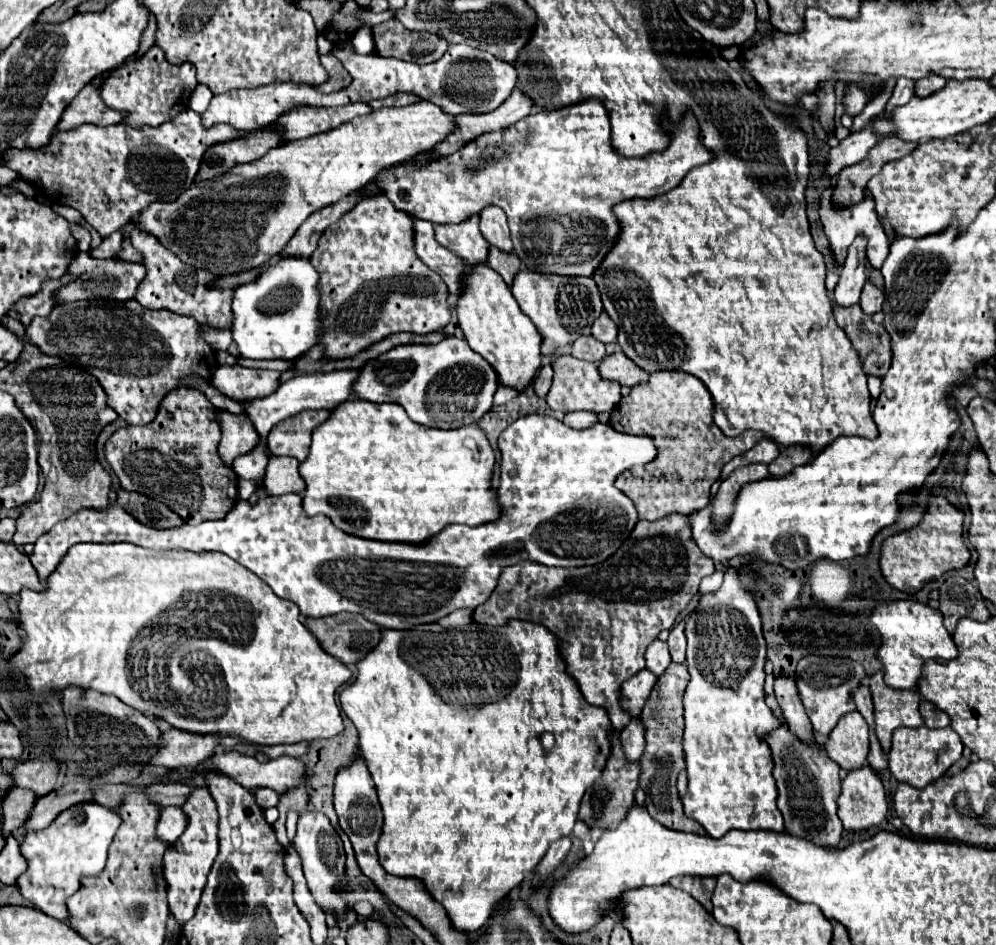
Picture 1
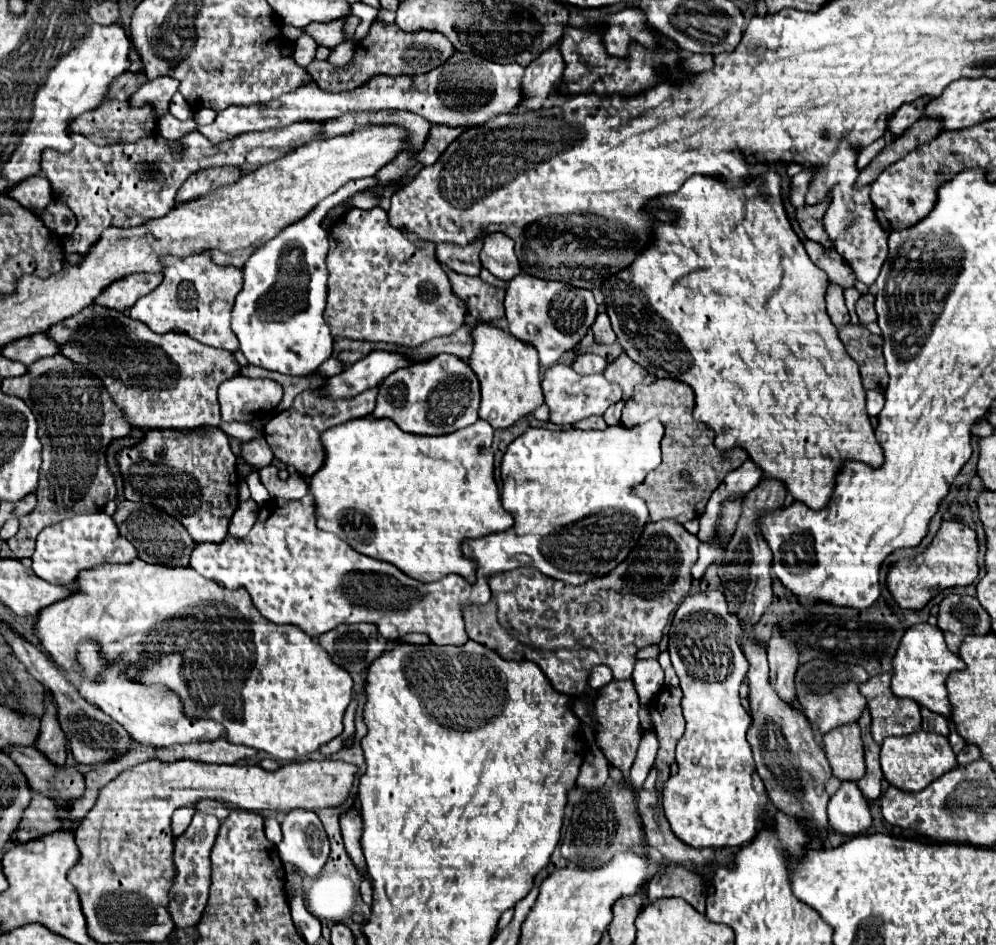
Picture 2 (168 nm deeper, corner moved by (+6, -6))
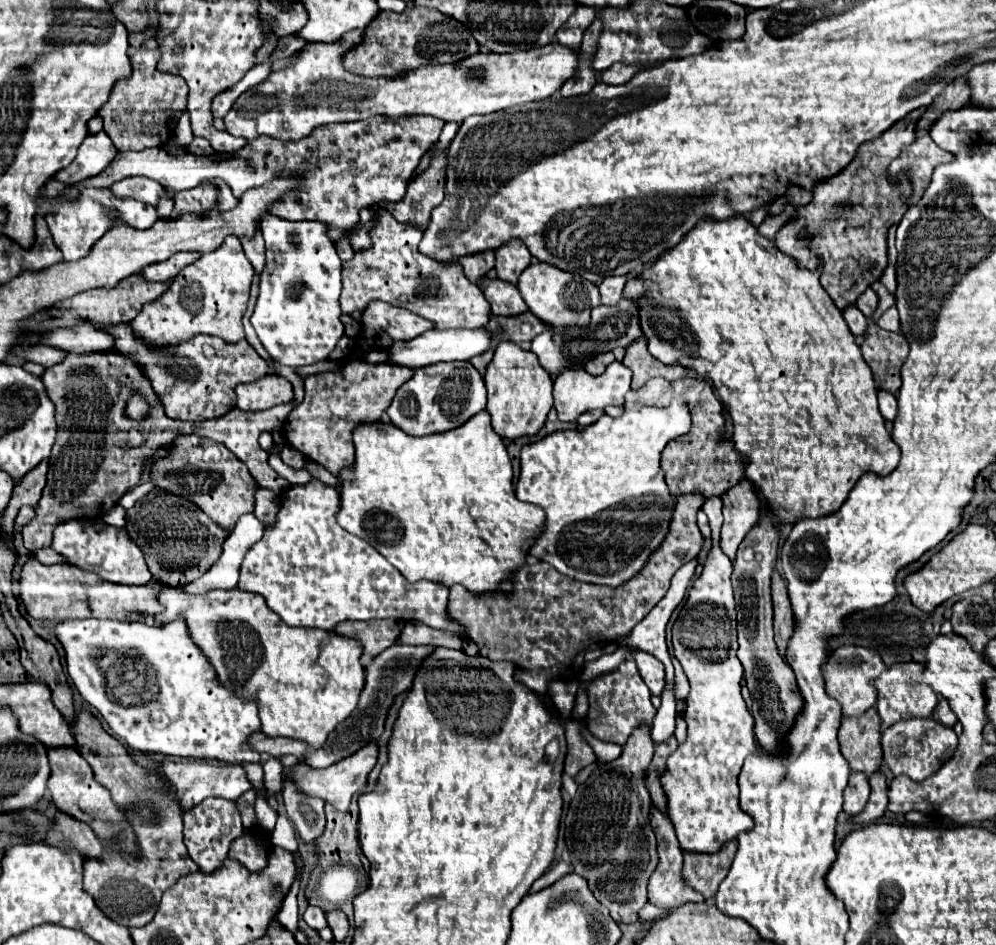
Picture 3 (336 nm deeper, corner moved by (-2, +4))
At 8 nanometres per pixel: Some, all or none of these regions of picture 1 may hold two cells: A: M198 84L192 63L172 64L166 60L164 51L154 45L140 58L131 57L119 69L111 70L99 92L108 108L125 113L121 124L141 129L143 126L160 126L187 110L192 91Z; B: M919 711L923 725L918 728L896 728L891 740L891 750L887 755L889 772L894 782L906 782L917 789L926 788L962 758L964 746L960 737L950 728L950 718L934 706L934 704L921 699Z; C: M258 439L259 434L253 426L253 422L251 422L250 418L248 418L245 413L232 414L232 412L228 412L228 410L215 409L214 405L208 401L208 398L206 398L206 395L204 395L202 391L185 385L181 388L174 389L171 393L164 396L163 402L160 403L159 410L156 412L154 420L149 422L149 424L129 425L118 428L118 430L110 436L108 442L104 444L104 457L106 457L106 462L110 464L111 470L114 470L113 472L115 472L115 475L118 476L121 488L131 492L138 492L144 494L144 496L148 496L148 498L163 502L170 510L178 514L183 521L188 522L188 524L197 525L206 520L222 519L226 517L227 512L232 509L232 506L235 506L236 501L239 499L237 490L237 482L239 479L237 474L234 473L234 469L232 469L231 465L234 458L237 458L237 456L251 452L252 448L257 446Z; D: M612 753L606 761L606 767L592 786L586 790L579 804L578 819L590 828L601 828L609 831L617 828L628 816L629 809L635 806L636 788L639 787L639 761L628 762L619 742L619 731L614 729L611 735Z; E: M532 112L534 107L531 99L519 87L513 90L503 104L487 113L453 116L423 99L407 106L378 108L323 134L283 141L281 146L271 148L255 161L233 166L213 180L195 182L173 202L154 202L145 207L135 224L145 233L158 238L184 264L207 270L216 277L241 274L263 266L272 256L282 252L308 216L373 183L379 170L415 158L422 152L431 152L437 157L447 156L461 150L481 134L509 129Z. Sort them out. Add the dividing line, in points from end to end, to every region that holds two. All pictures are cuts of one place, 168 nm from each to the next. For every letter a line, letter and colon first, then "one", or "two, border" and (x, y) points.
A: one
B: two, border (923, 725), (933, 728), (949, 727)
C: two, border (215, 409), (214, 418), (220, 430), (217, 454), (223, 463), (230, 466)
D: one
E: two, border (453, 116), (452, 120), (455, 124), (455, 129), (437, 143), (431, 151)

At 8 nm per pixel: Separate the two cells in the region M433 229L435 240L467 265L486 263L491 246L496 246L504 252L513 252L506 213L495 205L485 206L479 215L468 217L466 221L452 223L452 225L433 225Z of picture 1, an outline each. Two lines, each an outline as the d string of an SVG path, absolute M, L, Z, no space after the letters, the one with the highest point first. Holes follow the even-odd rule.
M495 205L485 206L479 212L479 229L488 244L496 246L504 252L513 252L513 244L504 210Z
M479 215L452 225L433 225L435 240L467 265L486 263L491 245L482 237Z

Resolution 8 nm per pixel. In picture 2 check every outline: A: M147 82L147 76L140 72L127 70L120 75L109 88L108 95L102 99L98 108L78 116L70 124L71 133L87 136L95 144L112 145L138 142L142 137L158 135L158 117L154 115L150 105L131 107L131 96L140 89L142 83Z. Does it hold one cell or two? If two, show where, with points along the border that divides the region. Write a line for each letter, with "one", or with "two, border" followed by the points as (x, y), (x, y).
A: one

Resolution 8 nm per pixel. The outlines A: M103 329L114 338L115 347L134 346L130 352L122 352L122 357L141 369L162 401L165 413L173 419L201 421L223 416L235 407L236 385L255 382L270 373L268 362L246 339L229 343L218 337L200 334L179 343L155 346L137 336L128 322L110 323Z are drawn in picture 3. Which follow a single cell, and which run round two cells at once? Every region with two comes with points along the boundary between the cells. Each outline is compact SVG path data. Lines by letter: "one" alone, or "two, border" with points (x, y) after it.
A: one

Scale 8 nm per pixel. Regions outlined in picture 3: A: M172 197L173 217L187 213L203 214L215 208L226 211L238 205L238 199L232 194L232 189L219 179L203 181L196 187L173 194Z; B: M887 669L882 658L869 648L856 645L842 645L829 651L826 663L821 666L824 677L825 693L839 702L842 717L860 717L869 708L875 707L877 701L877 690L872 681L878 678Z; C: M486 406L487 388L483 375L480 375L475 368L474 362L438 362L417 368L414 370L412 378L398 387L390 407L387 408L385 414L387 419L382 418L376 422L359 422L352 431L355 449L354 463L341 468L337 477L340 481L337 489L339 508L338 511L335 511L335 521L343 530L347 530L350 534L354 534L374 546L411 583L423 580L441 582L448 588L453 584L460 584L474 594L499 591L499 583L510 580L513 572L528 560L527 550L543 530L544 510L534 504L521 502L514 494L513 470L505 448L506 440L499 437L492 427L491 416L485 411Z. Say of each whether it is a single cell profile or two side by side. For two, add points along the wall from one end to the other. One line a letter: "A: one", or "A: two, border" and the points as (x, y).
A: two, border (209, 180), (218, 188), (216, 207)
B: one
C: two, border (484, 411), (476, 413), (456, 427), (426, 435), (408, 434), (387, 418)

